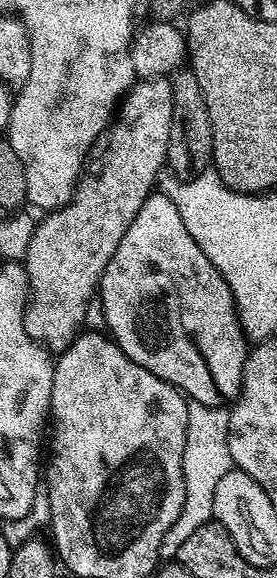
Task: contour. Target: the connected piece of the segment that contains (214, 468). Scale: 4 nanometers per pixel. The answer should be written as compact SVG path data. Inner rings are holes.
M198 401L188 402L187 411L187 443L183 447L183 483L185 484L185 498L183 499L183 511L179 511L179 519L171 523L167 535L161 544L161 557L165 559L176 558L177 549L183 547L184 541L189 538L198 527L203 527L207 522L214 520L213 500L215 499L215 487L219 479L227 475L234 468L231 459L231 447L229 446L229 409L215 405L201 405Z

